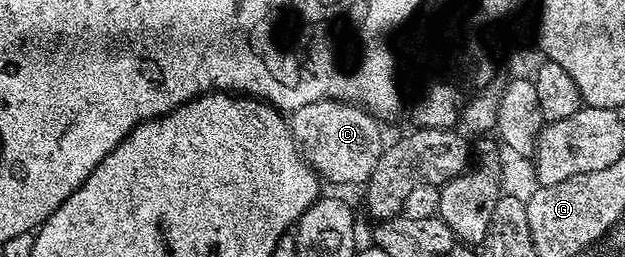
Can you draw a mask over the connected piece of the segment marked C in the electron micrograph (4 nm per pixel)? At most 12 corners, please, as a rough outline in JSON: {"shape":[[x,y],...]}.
{"shape":[[350,101],[290,110],[291,135],[324,182],[366,186],[381,122]]}

